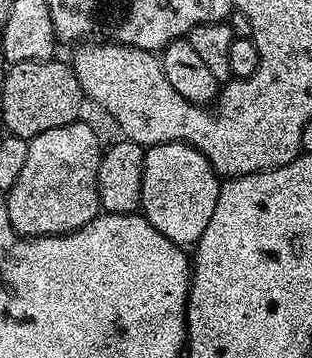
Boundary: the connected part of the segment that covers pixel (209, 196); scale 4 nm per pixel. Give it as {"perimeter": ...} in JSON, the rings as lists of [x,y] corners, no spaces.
{"perimeter":[[[180,141],[149,145],[144,151],[139,212],[175,245],[195,246],[214,216],[221,184],[221,178],[212,170],[211,163],[206,155],[202,155],[202,151]]]}

